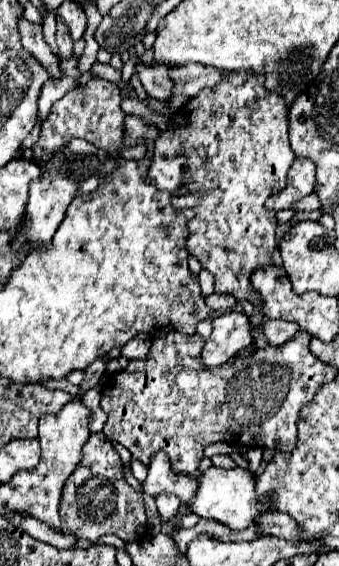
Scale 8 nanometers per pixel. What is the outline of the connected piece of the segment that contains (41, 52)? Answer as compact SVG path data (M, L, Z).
M21 16L17 24L19 24L19 34L21 34L23 48L27 52L31 52L43 66L47 66L47 72L49 72L51 78L59 78L61 76L61 72L59 72L59 60L51 52L49 44L45 42L43 32L41 32L41 26L29 22L25 16Z

